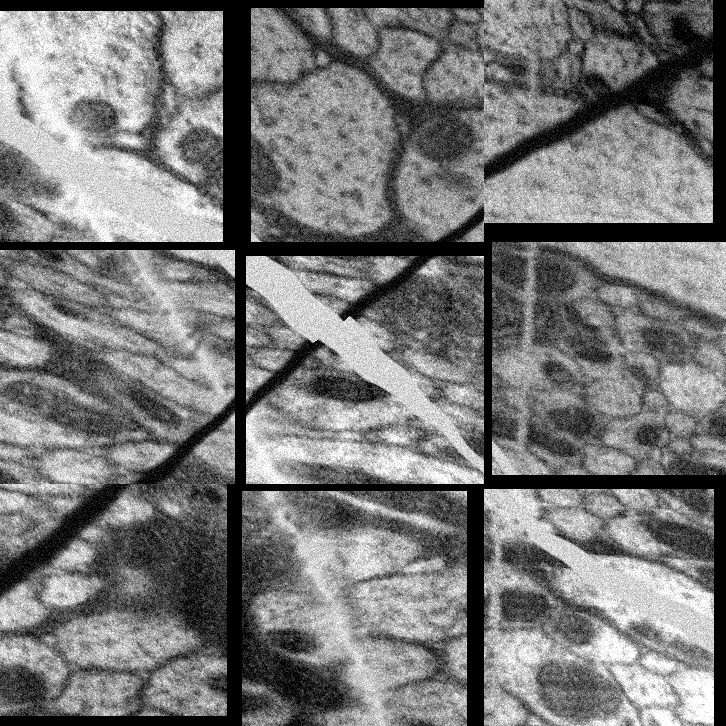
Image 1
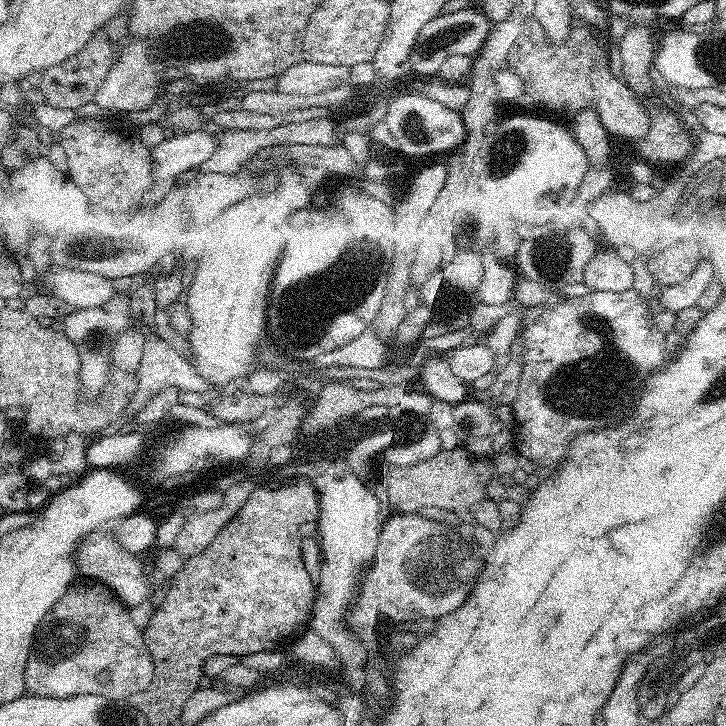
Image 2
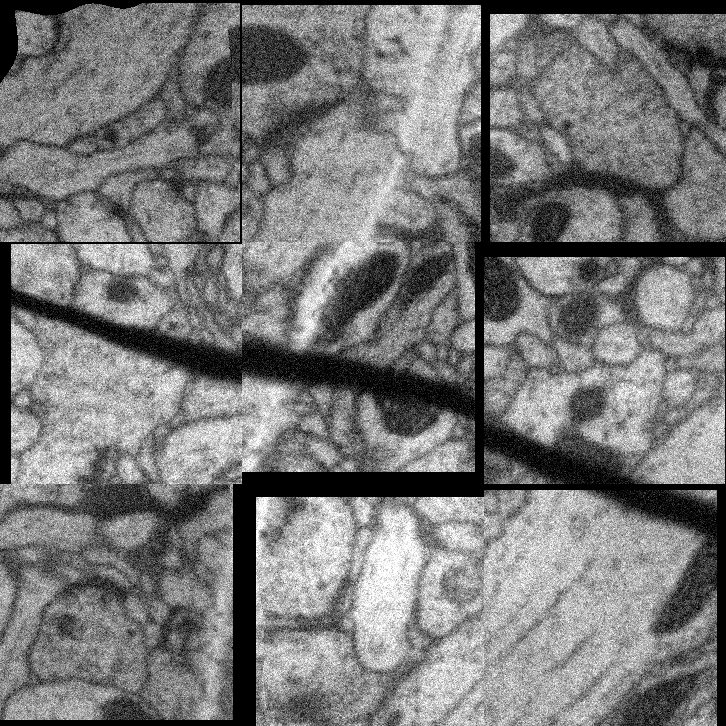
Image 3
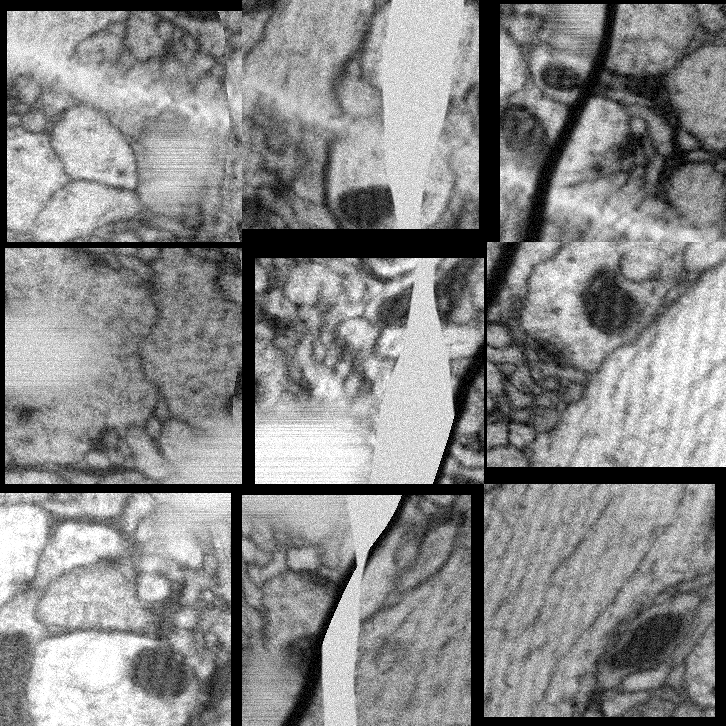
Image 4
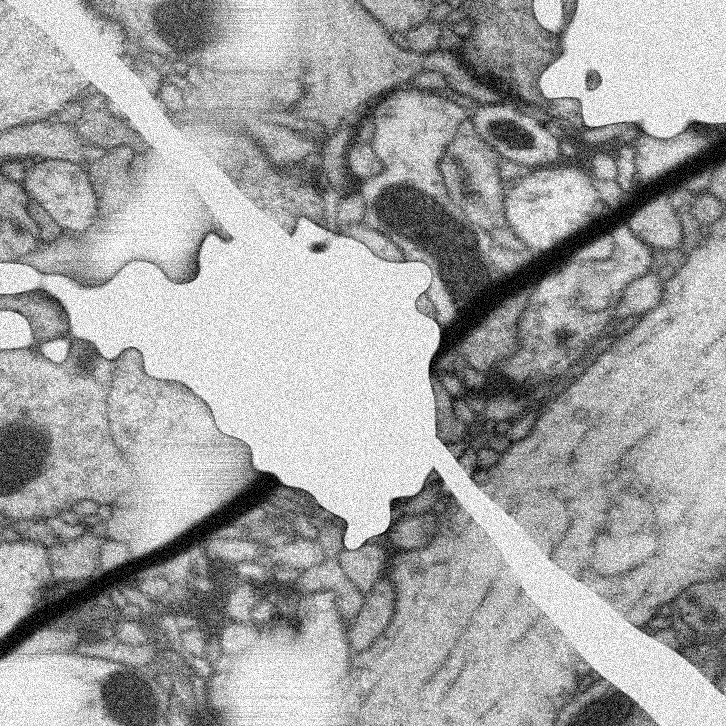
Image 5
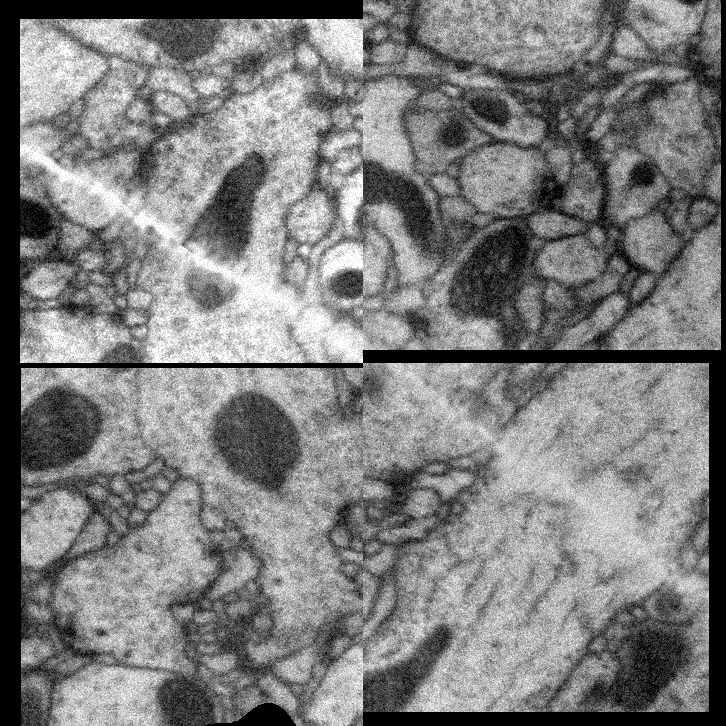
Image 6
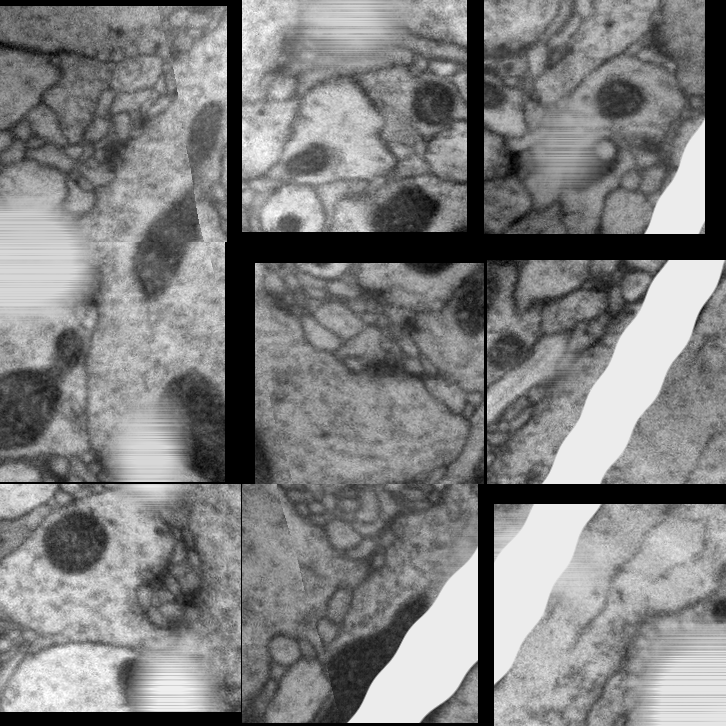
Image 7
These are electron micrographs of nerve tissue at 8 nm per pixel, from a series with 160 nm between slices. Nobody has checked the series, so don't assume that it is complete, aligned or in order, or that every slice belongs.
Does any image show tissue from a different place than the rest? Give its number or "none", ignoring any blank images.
1

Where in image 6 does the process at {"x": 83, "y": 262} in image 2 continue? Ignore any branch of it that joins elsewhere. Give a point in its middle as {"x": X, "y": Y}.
{"x": 46, "y": 279}

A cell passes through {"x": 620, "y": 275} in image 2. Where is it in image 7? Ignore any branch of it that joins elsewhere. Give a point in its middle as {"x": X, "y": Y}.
{"x": 562, "y": 265}

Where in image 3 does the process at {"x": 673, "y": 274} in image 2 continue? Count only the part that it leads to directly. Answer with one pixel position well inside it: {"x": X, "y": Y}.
{"x": 713, "y": 327}

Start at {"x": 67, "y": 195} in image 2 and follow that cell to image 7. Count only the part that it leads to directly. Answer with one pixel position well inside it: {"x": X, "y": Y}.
{"x": 29, "y": 189}

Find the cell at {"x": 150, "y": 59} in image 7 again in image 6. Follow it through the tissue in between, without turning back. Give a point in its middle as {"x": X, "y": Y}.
{"x": 174, "y": 80}

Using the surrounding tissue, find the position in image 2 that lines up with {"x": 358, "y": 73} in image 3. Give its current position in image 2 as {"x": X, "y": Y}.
{"x": 298, "y": 44}

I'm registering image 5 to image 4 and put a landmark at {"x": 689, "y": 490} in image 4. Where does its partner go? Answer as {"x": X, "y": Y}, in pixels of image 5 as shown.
{"x": 672, "y": 519}

